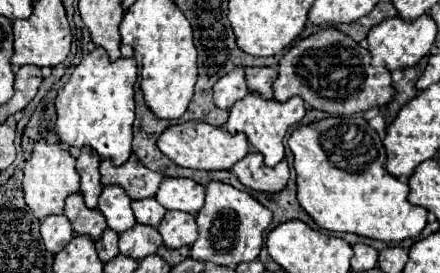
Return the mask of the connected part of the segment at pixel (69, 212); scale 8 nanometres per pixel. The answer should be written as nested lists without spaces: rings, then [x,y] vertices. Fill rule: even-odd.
[[[74,192],[64,206],[64,214],[70,218],[76,234],[88,234],[92,240],[98,240],[106,228],[104,214],[100,210],[92,210],[84,204],[84,196]]]

